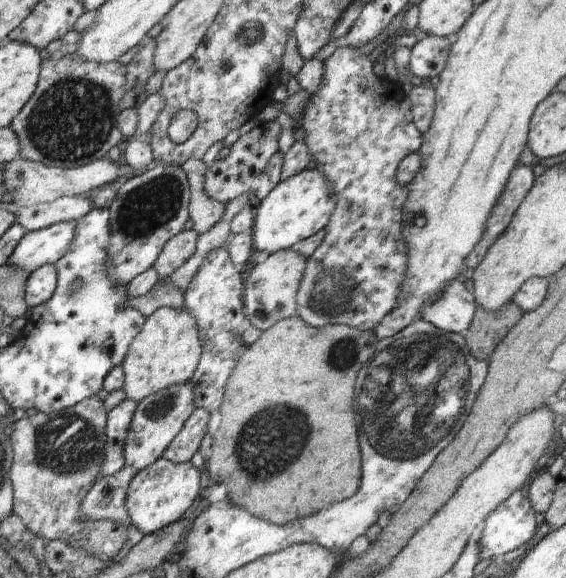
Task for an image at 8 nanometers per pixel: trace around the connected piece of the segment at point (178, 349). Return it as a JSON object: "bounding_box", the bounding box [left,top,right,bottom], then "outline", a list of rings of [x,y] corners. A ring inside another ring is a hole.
{"bounding_box":[121,306,202,403],"outline":[[[164,306],[145,318],[142,329],[134,337],[121,363],[124,372],[123,390],[126,398],[140,403],[148,395],[191,381],[202,353],[194,315],[187,308]]]}

